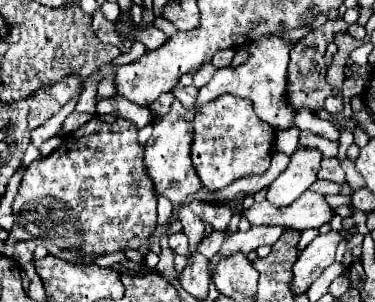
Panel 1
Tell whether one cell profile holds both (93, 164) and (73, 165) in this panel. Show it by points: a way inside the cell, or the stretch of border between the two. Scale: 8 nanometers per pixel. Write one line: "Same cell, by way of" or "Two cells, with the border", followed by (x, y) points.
Same cell, by way of (78, 168)

